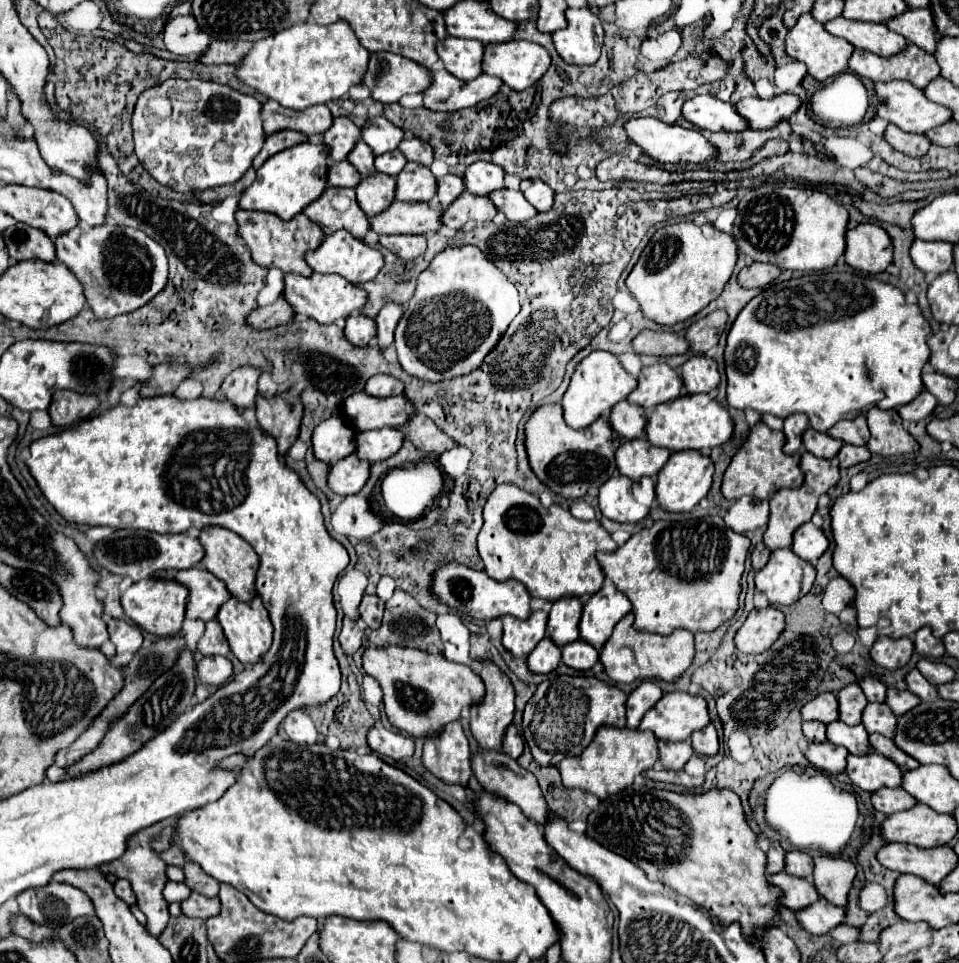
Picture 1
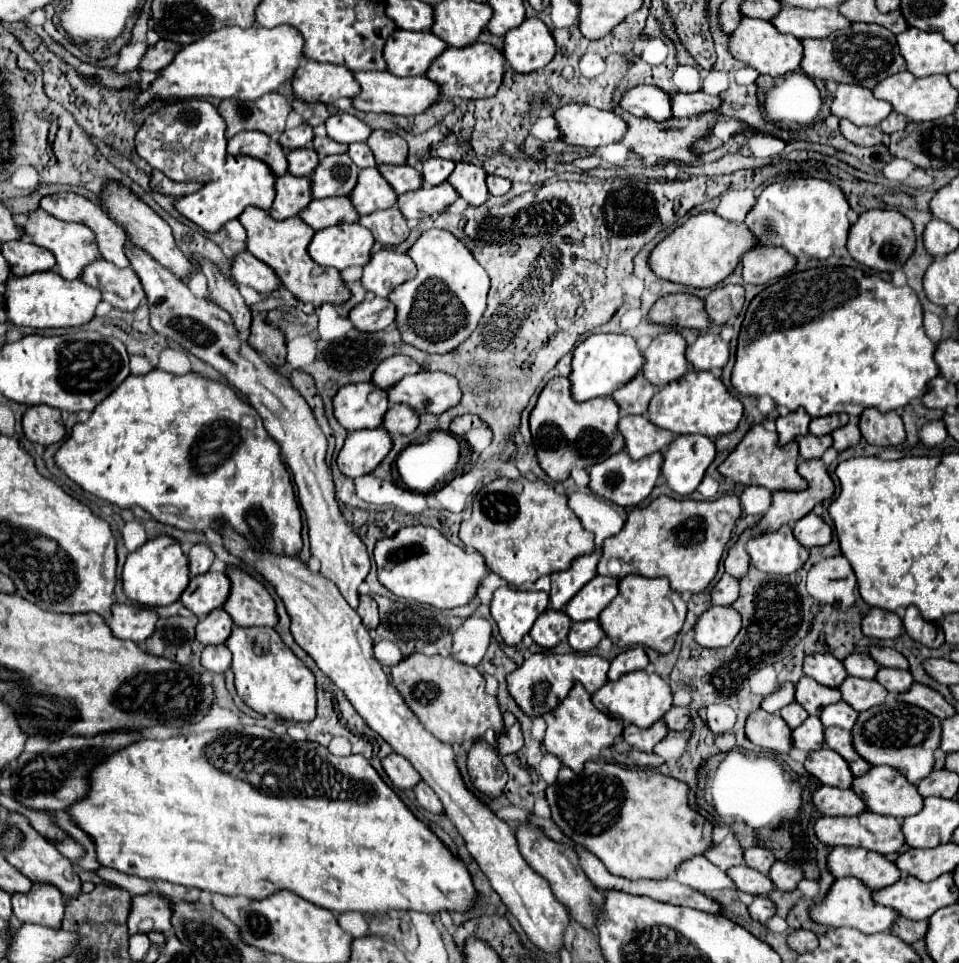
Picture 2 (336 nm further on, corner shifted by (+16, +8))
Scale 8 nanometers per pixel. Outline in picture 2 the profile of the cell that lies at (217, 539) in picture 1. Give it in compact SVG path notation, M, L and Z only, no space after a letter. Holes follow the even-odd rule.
M228 570L228 576L232 580L232 592L224 604L224 610L232 616L234 624L240 628L274 628L278 624L278 614L270 592L258 580L240 570Z

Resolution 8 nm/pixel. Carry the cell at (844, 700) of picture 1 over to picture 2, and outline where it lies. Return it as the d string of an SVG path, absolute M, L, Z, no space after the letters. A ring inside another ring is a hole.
M802 676L800 682L796 684L796 702L808 712L808 714L820 714L820 710L828 704L836 704L840 702L840 690L836 688L828 688L828 686L820 686L816 684L816 680Z

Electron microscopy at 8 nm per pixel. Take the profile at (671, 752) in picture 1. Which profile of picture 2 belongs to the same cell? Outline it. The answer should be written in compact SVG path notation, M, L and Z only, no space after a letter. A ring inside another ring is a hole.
M658 720L656 724L652 724L650 728L636 728L636 726L626 726L622 732L622 738L636 750L642 752L652 752L654 744L658 744L664 736L668 734L668 728L664 724L664 720Z

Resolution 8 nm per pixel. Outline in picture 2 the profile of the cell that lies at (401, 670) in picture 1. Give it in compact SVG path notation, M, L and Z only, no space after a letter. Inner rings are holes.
M416 652L416 654L408 656L406 660L402 660L400 664L396 664L392 668L392 684L398 688L400 696L408 704L408 708L418 716L420 724L430 734L434 734L440 742L446 742L446 744L472 742L474 744L474 742L484 738L488 728L494 730L494 738L500 738L506 732L504 722L502 722L502 712L498 708L496 698L490 696L484 690L484 676L474 666L460 664L452 656L448 656L448 658L444 658L444 656L424 656L424 654Z

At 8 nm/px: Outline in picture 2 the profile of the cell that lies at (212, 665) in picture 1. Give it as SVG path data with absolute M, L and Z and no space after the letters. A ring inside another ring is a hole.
M224 644L222 646L206 646L202 652L202 666L210 672L228 670L230 662L232 662L232 654Z

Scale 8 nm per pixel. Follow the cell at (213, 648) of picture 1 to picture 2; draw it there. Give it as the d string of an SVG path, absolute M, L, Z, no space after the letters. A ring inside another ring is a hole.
M224 608L210 612L196 626L196 638L202 644L224 644L232 634L232 618Z

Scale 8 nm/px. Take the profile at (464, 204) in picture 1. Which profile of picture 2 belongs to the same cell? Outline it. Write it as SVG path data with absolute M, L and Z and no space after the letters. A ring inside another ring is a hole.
M448 182L440 186L420 186L418 190L398 196L398 208L406 220L410 218L420 220L422 216L432 216L436 212L442 212L456 198L458 198L456 190Z

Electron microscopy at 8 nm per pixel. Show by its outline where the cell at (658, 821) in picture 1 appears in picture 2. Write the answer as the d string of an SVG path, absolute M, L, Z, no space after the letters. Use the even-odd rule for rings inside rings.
M590 760L584 764L582 774L574 774L570 768L562 766L558 780L546 788L546 802L552 810L554 824L570 840L584 844L584 848L596 854L610 874L630 880L666 878L678 864L694 854L704 854L706 848L712 846L712 824L708 820L702 822L702 816L688 808L688 786L654 770L628 770L620 764L600 764Z

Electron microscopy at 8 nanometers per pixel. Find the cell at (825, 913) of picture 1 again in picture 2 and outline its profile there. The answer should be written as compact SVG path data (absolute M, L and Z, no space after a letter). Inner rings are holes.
M754 896L752 904L748 904L748 912L750 912L752 920L766 922L770 916L774 916L776 908L774 908L774 904L766 896Z

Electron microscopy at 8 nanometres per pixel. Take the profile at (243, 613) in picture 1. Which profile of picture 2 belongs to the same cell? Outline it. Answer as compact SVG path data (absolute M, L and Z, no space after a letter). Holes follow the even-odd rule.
M234 628L226 640L232 652L238 696L258 714L288 722L310 722L316 718L316 680L312 670L280 640L274 628Z

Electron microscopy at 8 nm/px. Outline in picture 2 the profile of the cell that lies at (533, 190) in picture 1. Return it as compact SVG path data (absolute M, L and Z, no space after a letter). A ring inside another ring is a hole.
M488 176L486 186L488 186L490 196L500 196L500 194L506 194L510 190L510 180L500 178L500 176Z

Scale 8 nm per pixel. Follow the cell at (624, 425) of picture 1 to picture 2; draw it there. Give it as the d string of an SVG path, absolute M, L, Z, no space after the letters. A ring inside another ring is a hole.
M640 374L636 380L630 380L624 388L614 392L614 400L620 406L622 416L626 414L644 414L648 410L648 404L654 396L656 388Z

